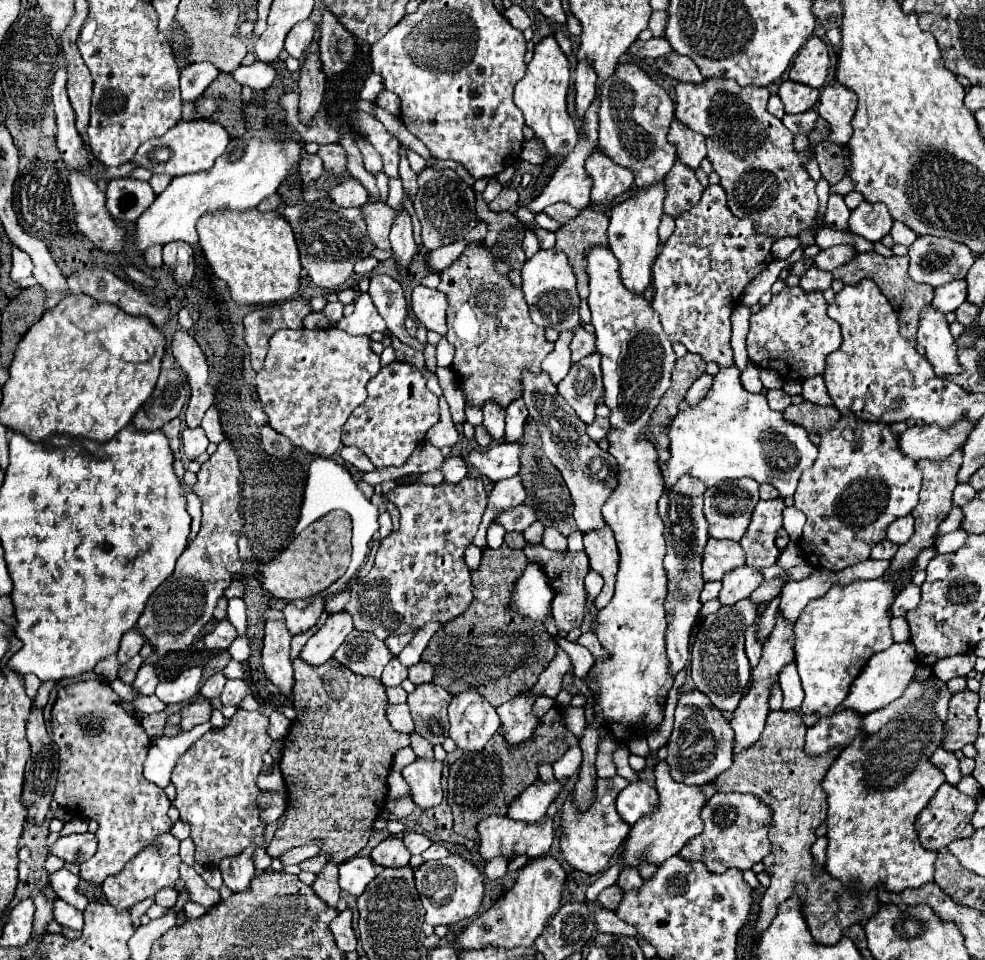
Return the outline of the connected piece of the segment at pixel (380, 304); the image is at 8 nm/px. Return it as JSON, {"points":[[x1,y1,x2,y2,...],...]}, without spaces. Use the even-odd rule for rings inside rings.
{"points":[[372,275,368,293,378,313,384,317,388,331,394,333,404,345,410,345,416,351,424,351,424,345,416,337,410,337,408,331,404,329,406,301,404,301,404,291,400,283,388,275]]}

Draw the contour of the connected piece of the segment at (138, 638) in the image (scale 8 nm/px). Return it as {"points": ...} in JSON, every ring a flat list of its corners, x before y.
{"points":[[130,629,130,633,124,633,124,641,120,641,120,649,118,649,120,663,126,663,130,657,138,655,138,651,142,649,144,643,146,643,146,639,136,629]]}

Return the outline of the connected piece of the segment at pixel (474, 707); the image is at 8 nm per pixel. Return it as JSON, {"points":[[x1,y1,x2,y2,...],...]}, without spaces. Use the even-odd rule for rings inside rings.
{"points":[[476,691,452,695,448,705,450,739,462,751,480,751,498,731,500,719,496,709]]}

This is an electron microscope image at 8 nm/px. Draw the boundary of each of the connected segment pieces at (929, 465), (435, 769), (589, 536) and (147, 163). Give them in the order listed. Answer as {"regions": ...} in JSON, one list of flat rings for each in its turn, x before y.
{"regions":[[[958,449,956,453,952,453,952,457,948,457,944,461,918,461,918,469,922,471,924,479,922,479,922,489,920,489,920,501,918,501,916,509,912,509,912,515,916,519,916,531,908,543,898,547,896,557,892,557,886,573,896,573,900,569,912,569,912,565,916,565,916,557,920,555,920,551,934,543,940,521,944,521,944,517,948,517,948,513,952,509,952,491,958,485,956,473,958,473,960,465,962,465,962,449]],[[416,759,408,767,404,767,402,777,408,779,410,797,422,811,442,803,444,795,442,795,442,785,440,785,440,779,442,779,442,763,440,761]],[[604,525,604,529,594,529,584,533,584,551,590,559,590,567,604,577,604,589,594,599,594,607,602,609,614,595,614,581,618,573,618,547,612,535,612,529]],[[180,121,162,137,154,137,140,145,134,161,152,173,166,173,170,177,206,171,214,165,216,157,220,157,230,143,228,131,212,121]]]}

